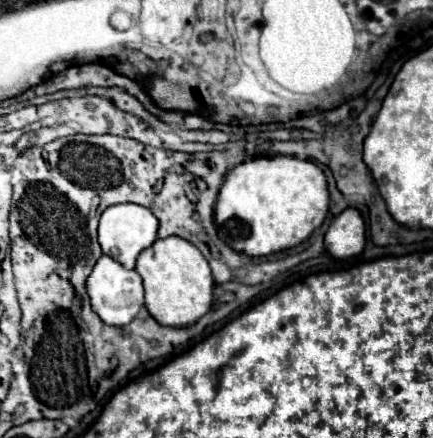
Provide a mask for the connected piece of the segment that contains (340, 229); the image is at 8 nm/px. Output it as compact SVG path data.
M353 207L345 209L333 219L325 233L325 249L335 259L351 259L365 247L365 223L361 213Z

